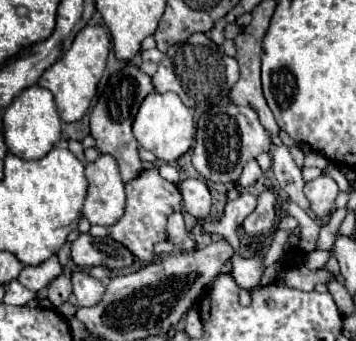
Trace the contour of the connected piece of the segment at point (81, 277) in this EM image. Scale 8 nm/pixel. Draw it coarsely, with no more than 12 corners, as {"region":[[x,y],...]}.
{"region":[[85,269],[71,275],[77,307],[97,305],[105,285]]}

